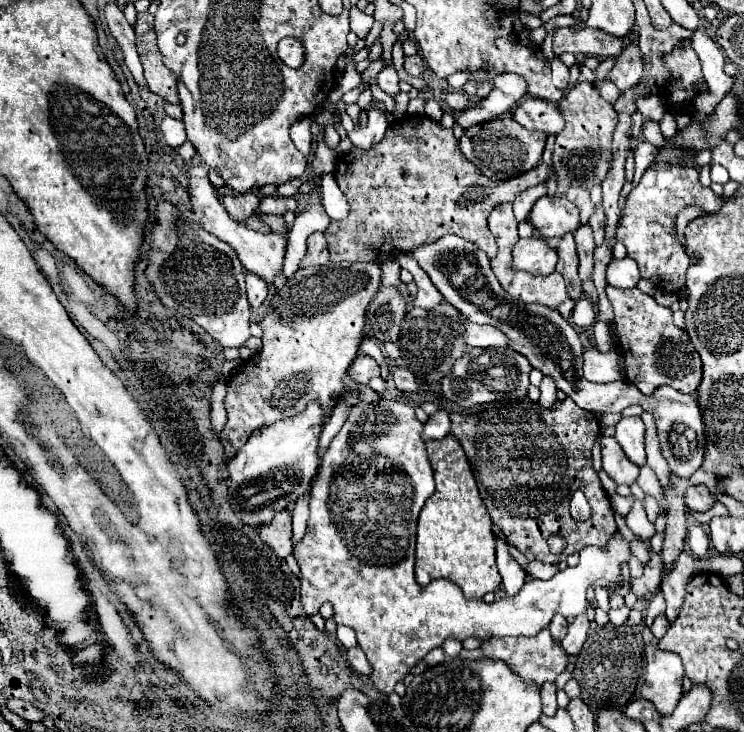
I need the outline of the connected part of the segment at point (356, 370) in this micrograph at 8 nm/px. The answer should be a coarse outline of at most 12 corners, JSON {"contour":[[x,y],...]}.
{"contour":[[357,356],[347,374],[367,384],[381,374],[379,364],[369,356]]}

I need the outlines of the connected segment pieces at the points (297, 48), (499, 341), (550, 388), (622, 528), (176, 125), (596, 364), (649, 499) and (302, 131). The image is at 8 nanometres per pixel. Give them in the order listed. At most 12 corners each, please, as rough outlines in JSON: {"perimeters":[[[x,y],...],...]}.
{"perimeters":[[[295,38],[279,42],[279,58],[291,68],[299,68],[305,50]],[[465,322],[471,348],[509,346],[509,338],[495,326]],[[545,376],[541,388],[541,402],[545,408],[555,402],[555,380]],[[616,510],[615,521],[618,531],[627,542],[631,542],[637,537],[625,523],[625,518]],[[165,116],[161,132],[171,148],[179,148],[187,136],[181,120]],[[583,352],[583,376],[591,382],[623,378],[619,352]],[[646,495],[644,505],[654,524],[664,509],[654,497]],[[311,118],[291,126],[291,140],[305,156],[311,146]]]}

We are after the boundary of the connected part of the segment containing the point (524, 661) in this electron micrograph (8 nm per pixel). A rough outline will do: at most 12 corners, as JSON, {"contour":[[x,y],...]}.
{"contour":[[547,628],[531,638],[491,638],[485,658],[541,688],[569,656]]}

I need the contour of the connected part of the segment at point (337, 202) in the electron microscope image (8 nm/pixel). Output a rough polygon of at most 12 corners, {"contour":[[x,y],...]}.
{"contour":[[321,176],[323,208],[331,220],[349,216],[349,202],[335,176]]}

